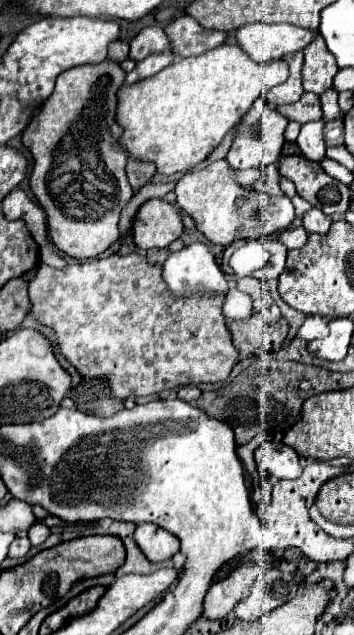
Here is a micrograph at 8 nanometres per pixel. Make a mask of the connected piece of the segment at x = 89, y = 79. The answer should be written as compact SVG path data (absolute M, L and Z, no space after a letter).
M107 58L97 64L71 68L57 78L51 98L43 104L41 112L23 130L23 146L33 156L29 186L39 206L47 214L51 242L59 248L59 252L77 260L89 260L99 256L119 238L119 214L133 196L129 180L125 176L125 164L129 156L121 148L115 148L121 136L121 126L115 120L117 90L123 86L123 82L123 68Z

